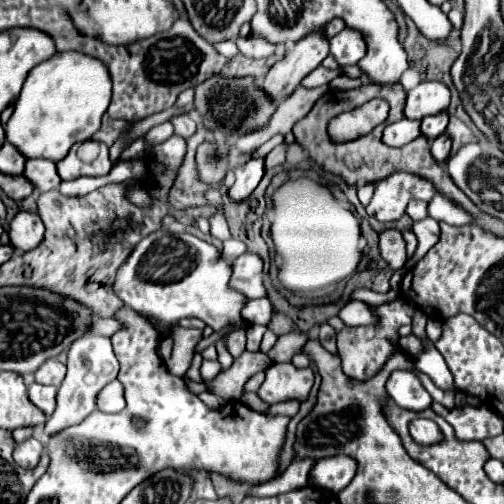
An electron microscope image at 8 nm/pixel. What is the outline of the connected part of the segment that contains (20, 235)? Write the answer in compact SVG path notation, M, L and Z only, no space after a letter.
M18 212L12 222L10 222L10 244L20 250L20 252L28 252L32 250L36 244L42 242L44 236L44 224L40 220L40 216L36 212Z

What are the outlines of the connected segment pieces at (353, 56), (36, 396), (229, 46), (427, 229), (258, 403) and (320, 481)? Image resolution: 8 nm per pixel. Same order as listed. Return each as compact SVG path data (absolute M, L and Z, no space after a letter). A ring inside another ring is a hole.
M344 28L340 34L336 34L330 40L330 54L338 62L338 66L350 66L358 64L358 60L366 54L364 38L358 36L356 30Z
M30 384L30 386L28 386L28 392L30 392L30 400L32 400L46 416L50 416L50 414L54 412L58 388L54 388L54 386L42 386L42 384Z
M224 40L214 44L214 47L220 54L230 58L239 53L239 50L233 40Z
M426 218L426 220L418 220L412 224L412 232L416 234L418 238L418 247L414 256L408 260L404 266L405 269L410 270L418 261L421 260L426 252L438 242L438 236L440 236L440 228L438 228L438 222L434 218Z
M256 392L245 393L243 395L243 402L259 413L263 413L269 407L267 403L258 397Z
M332 456L318 460L312 470L312 476L316 480L316 486L336 494L350 484L354 472L356 472L354 460L350 460L348 456Z

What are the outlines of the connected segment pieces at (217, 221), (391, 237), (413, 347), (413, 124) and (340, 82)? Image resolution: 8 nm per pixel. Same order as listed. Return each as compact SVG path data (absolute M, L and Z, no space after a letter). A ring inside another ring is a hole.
M218 204L218 210L210 216L210 234L218 240L228 240L230 232L228 232L228 224L226 224L226 216L222 212L222 206Z
M386 229L379 233L381 257L390 264L392 270L400 270L402 264L404 264L404 260L407 260L405 246L406 244L400 231Z
M410 334L410 336L406 336L406 338L400 338L400 348L404 350L404 352L408 352L410 356L416 356L416 354L420 354L422 352L422 340L418 338L418 336L414 336L414 334Z
M404 118L404 120L398 120L394 124L388 124L382 140L390 147L402 147L418 136L422 136L420 120L406 120Z
M344 74L336 76L336 78L330 82L330 88L334 88L334 90L352 90L352 88L358 88L358 86L362 86L360 80L352 80L352 78L344 76Z

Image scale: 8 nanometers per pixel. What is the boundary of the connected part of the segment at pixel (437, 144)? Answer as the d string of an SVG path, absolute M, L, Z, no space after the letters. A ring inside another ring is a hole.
M446 132L440 134L440 136L432 142L432 156L436 158L436 162L442 164L442 162L448 158L450 148L452 148L452 140L450 140L450 136L448 136Z

